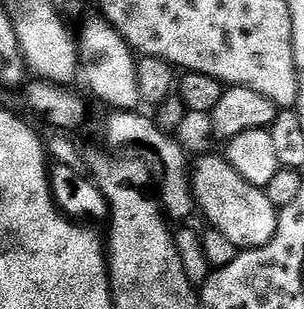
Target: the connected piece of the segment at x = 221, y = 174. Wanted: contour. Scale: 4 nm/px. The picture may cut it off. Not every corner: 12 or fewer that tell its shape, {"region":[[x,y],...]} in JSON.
{"region":[[218,154],[191,168],[197,212],[239,249],[274,238],[265,188]]}

